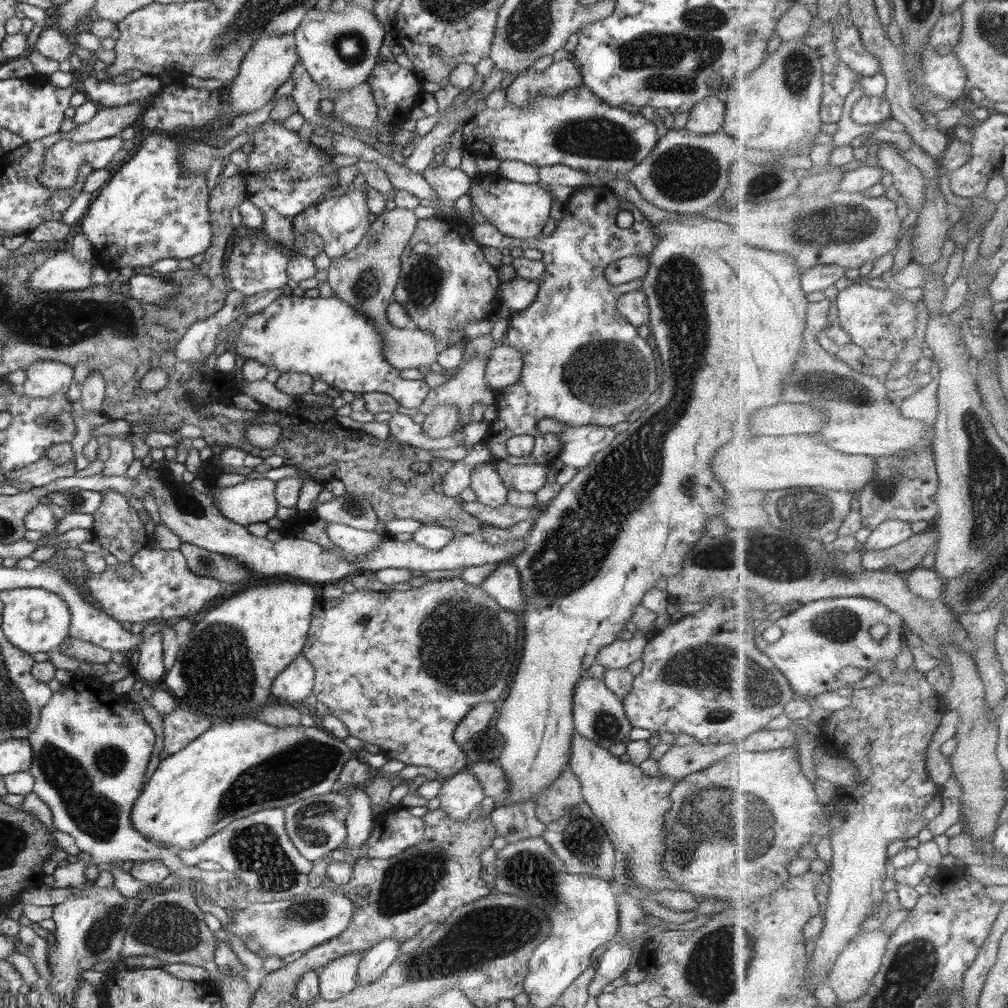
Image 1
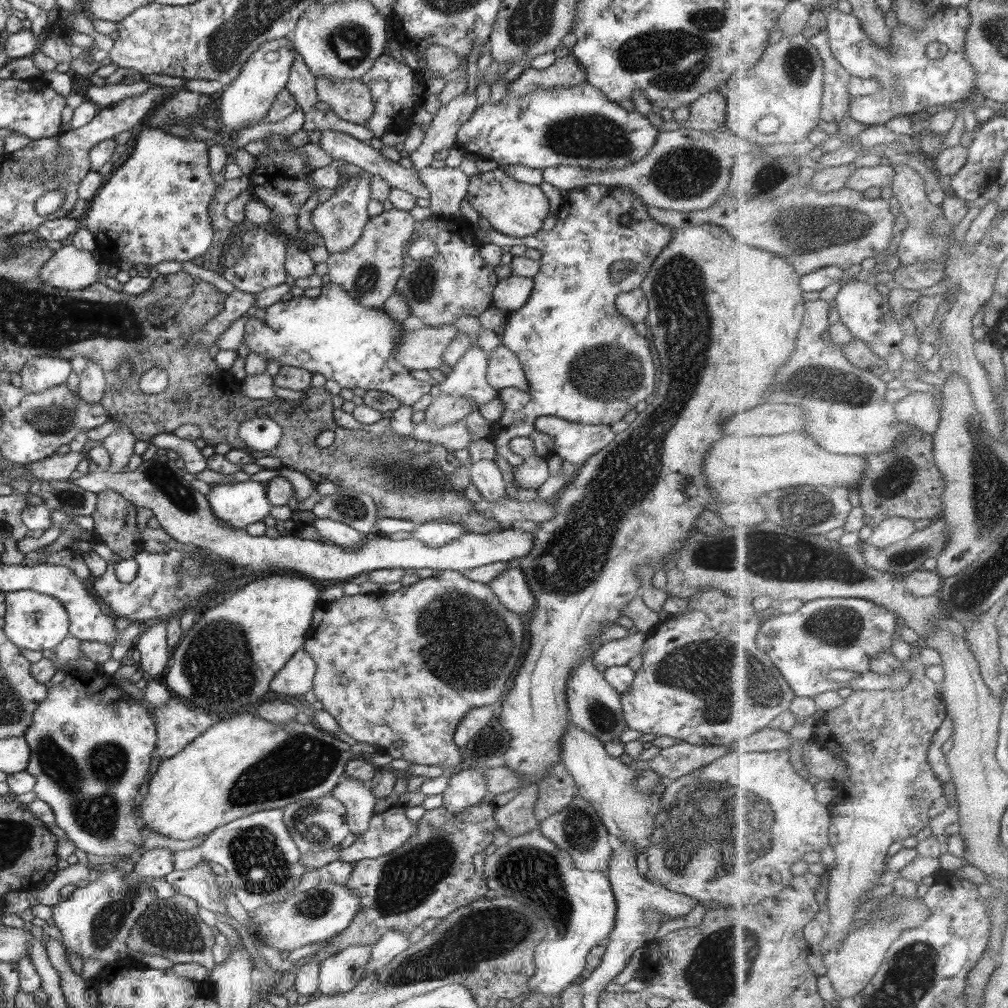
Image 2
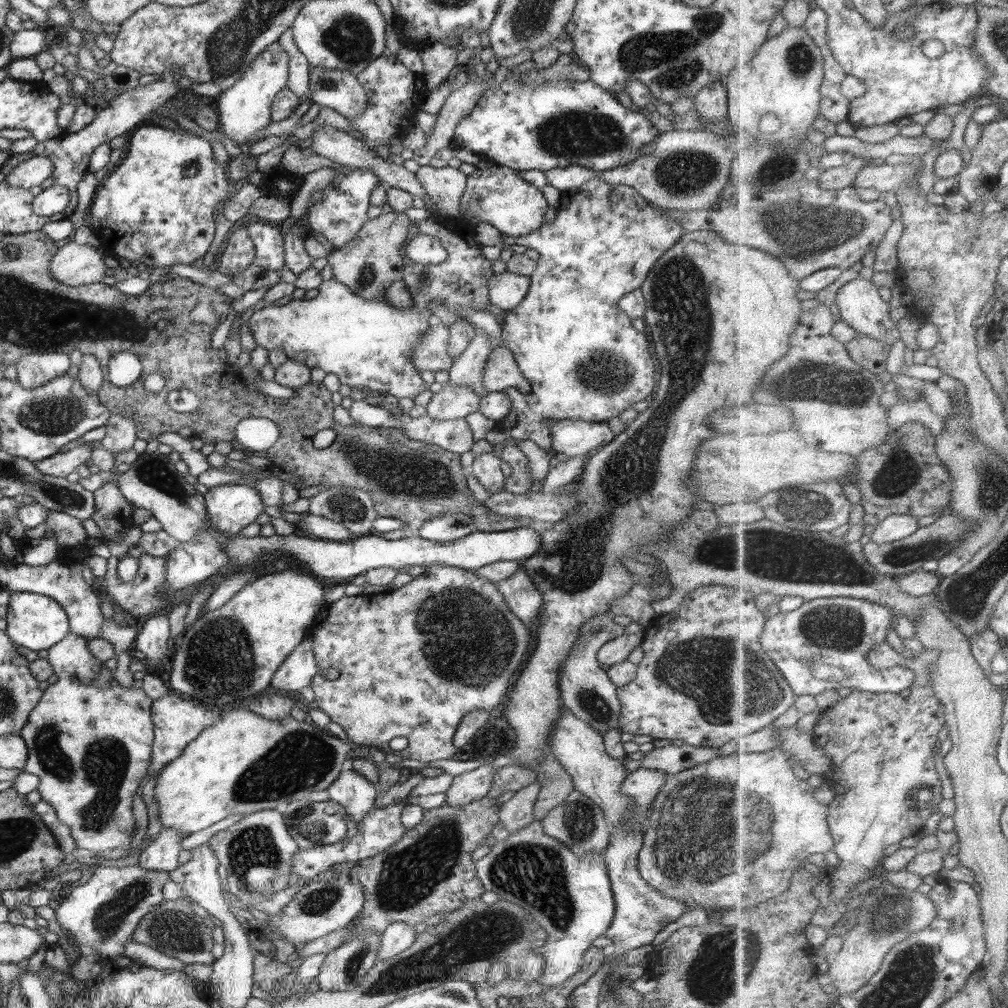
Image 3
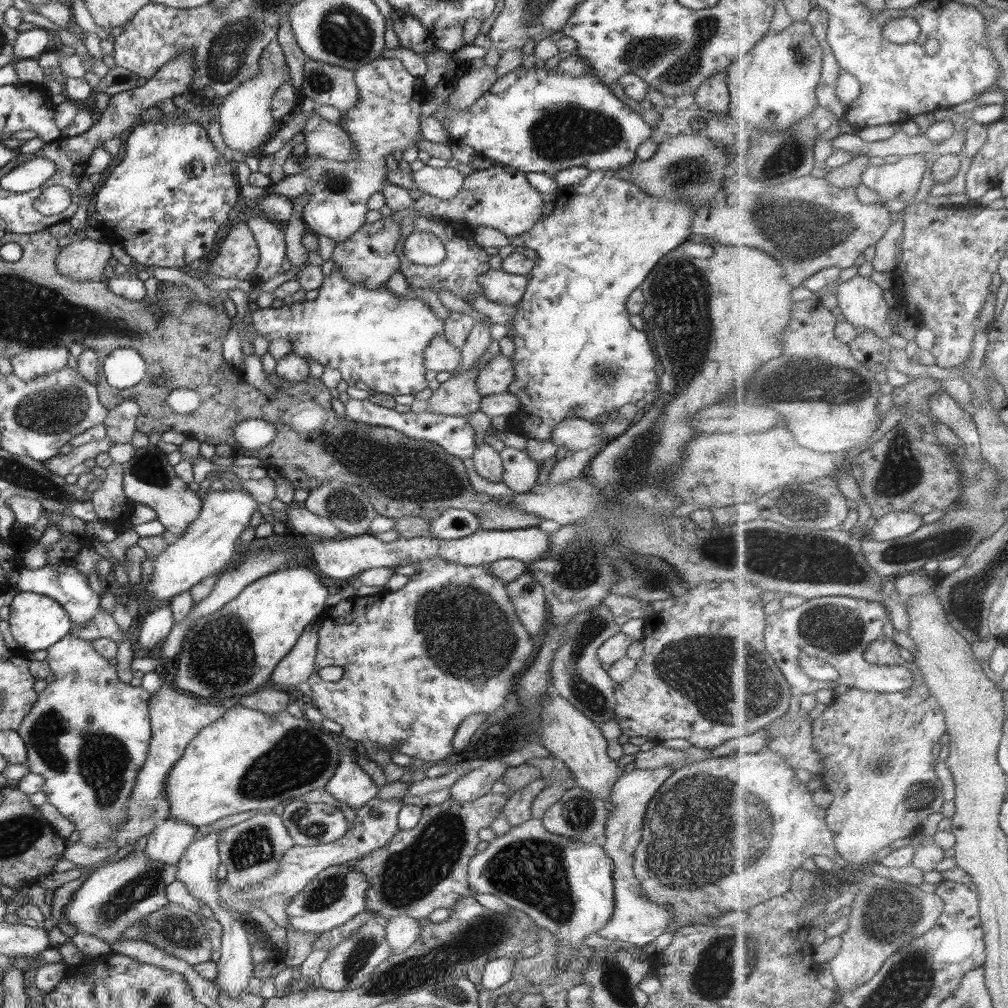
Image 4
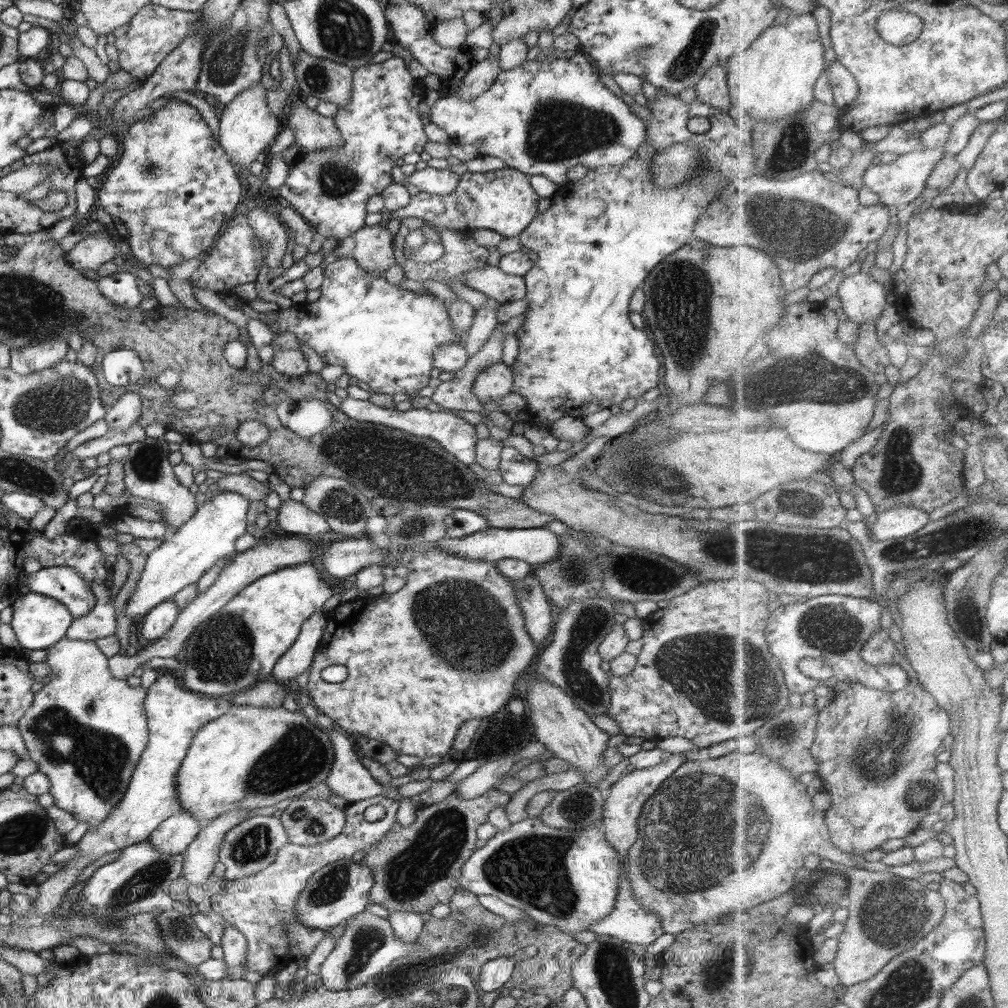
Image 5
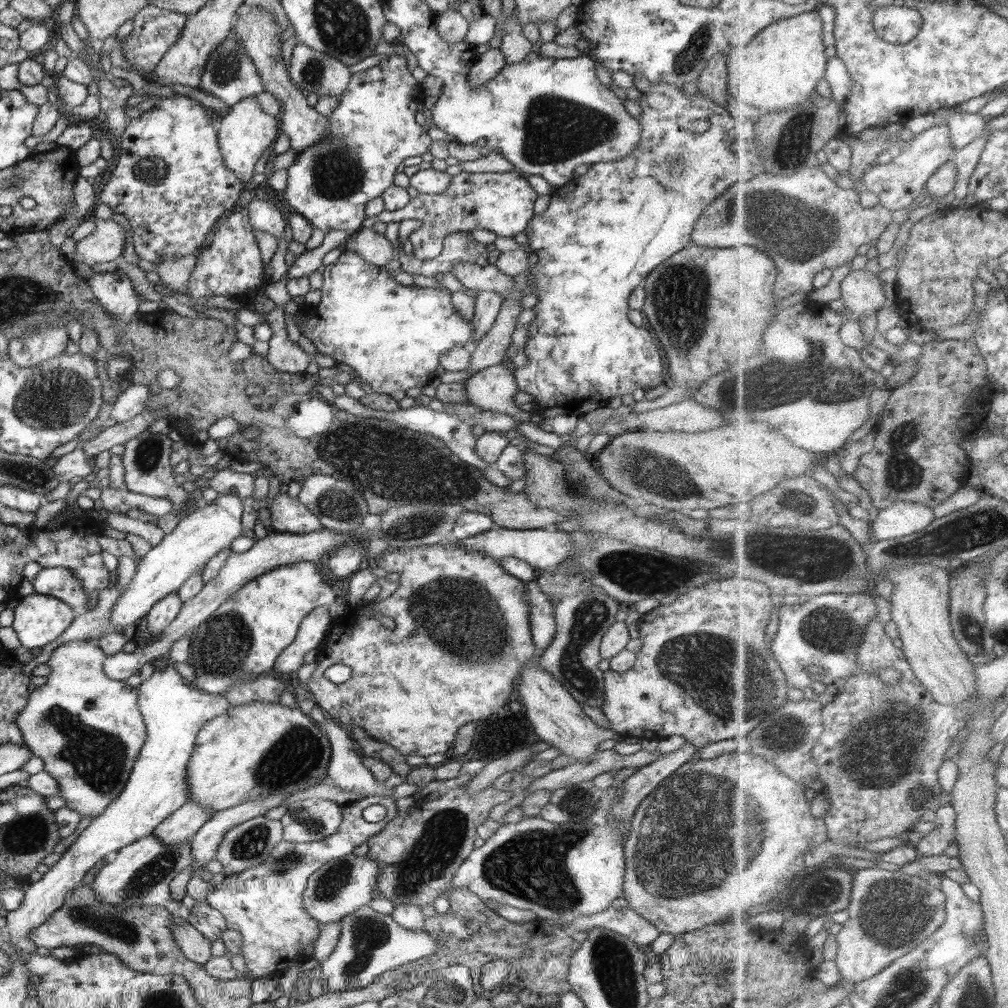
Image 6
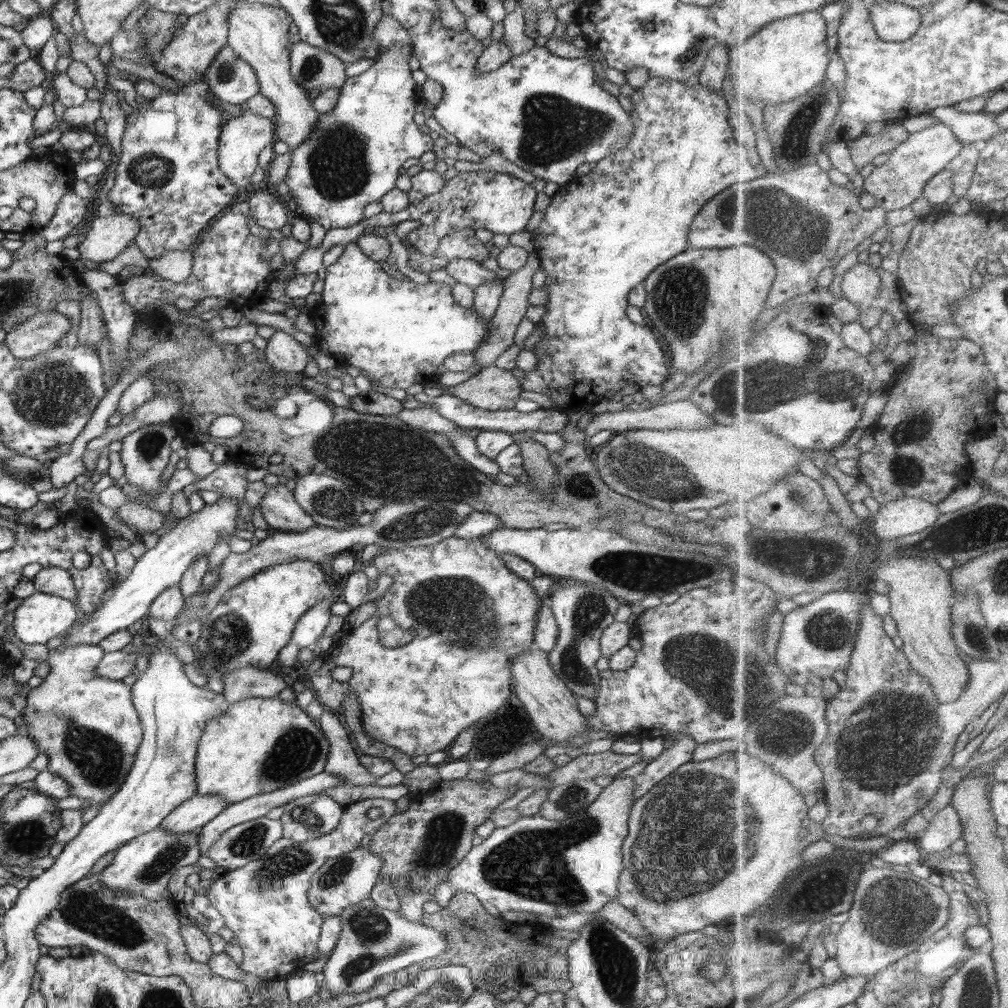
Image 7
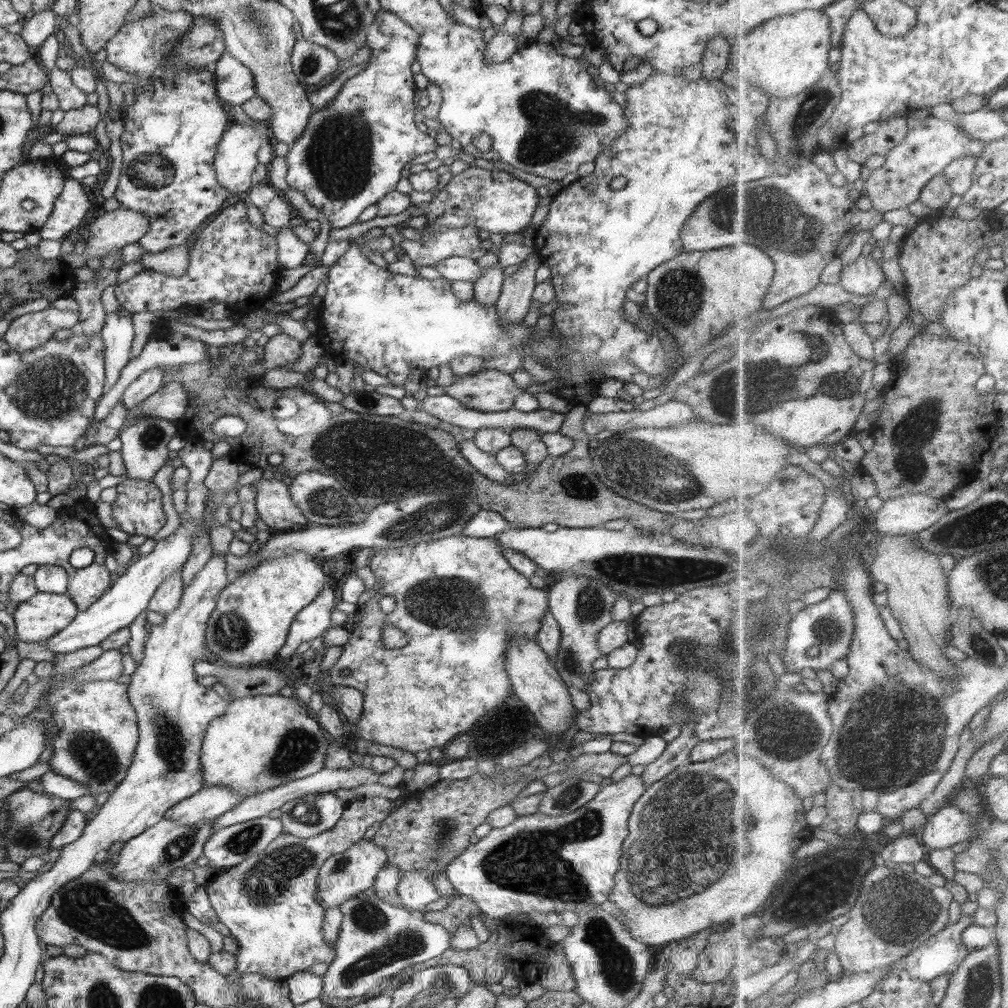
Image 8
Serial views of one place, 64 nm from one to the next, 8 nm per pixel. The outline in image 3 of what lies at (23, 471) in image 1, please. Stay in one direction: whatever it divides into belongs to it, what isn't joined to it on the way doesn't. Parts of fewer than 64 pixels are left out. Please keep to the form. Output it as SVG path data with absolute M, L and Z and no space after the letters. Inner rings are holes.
M82 443L78 447L70 446L63 452L50 456L50 458L35 461L35 467L50 476L66 478L81 464L90 464L92 449L96 447L98 447L98 444L93 443Z

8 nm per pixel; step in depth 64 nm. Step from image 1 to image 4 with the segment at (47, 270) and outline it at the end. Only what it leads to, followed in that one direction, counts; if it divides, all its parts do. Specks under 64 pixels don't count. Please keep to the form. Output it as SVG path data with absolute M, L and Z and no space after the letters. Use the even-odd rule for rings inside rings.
M74 240L62 247L56 257L56 270L70 280L106 280L103 270L112 258L111 244L106 240Z

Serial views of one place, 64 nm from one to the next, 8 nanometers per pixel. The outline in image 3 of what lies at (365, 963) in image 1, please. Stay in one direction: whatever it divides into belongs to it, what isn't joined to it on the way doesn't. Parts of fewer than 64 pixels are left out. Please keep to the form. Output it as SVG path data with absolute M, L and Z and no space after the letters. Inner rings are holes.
M394 922L389 924L381 933L380 944L377 950L377 960L388 960L407 948L415 941L414 925L406 922Z

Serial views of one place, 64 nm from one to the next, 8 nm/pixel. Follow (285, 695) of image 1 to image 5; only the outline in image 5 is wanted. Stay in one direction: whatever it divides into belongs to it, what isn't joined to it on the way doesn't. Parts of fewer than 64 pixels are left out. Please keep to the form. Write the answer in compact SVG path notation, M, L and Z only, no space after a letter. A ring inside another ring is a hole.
M322 608L316 611L300 628L296 643L277 660L271 679L278 683L294 680L299 674L311 667L314 655L320 647L320 640L326 628L327 612Z

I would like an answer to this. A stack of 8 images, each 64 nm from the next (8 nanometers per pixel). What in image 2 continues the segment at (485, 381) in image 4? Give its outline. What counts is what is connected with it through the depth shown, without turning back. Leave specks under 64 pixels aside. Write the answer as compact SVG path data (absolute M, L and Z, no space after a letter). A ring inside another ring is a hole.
M500 344L491 350L487 365L487 381L492 388L528 388L522 363L507 346Z

